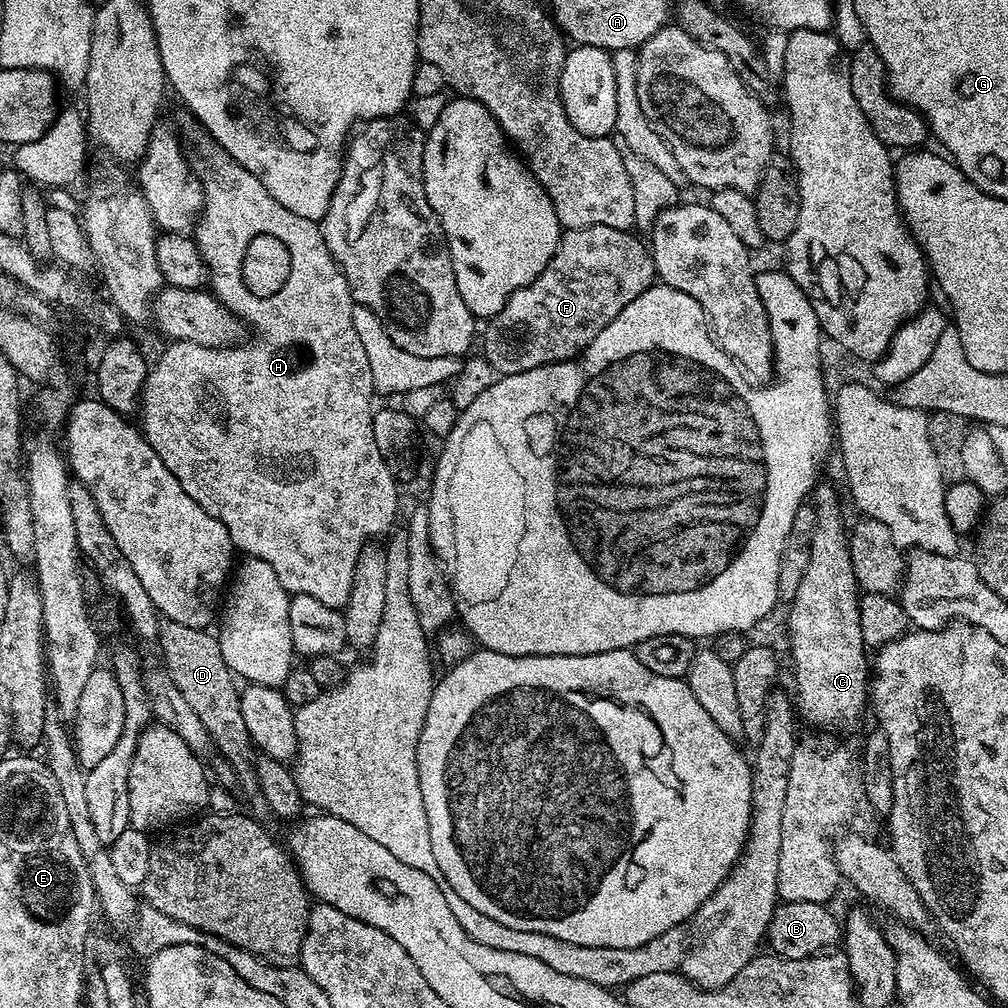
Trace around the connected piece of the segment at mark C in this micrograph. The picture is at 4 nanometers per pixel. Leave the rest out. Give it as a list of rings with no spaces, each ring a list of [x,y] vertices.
[[[828,482],[817,483],[814,489],[814,507],[816,509],[816,525],[814,526],[814,542],[810,544],[810,566],[806,566],[806,575],[802,577],[802,582],[798,585],[798,594],[794,594],[792,603],[787,609],[788,612],[788,648],[792,651],[792,670],[796,673],[796,692],[794,691],[794,704],[798,709],[798,716],[801,721],[809,720],[812,726],[820,730],[840,730],[843,724],[852,724],[860,715],[870,700],[870,660],[864,657],[866,645],[862,638],[862,626],[860,625],[860,596],[856,589],[856,579],[854,578],[854,566],[850,562],[850,546],[848,538],[849,529],[844,528],[844,516],[840,513],[840,500],[837,489]]]

